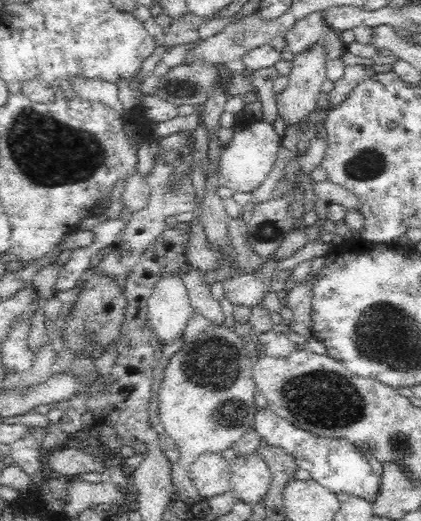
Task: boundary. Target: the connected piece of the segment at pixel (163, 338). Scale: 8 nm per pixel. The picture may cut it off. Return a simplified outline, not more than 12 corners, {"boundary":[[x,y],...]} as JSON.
{"boundary":[[181,274],[161,276],[148,320],[163,349],[192,311]]}

